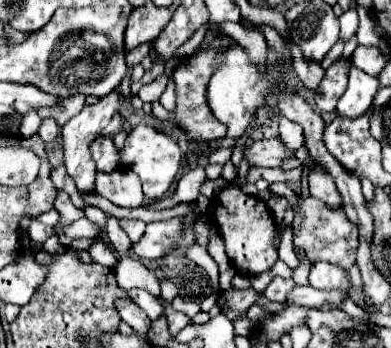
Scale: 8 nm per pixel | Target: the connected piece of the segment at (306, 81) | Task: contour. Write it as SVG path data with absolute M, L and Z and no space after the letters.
M291 47L291 57L293 57L293 69L299 75L299 79L303 81L303 85L307 89L317 89L325 77L325 69L319 63L313 61L305 61L303 53L297 47Z

